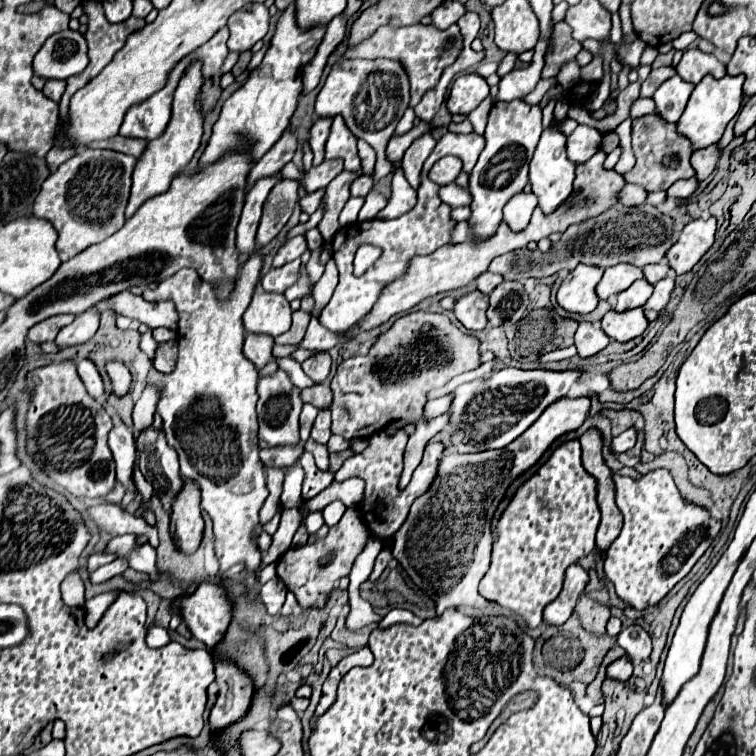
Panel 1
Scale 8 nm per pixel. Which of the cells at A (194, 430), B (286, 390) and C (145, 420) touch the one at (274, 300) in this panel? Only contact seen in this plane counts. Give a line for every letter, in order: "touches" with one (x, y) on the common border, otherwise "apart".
A: touches (244, 311)
B: apart
C: apart

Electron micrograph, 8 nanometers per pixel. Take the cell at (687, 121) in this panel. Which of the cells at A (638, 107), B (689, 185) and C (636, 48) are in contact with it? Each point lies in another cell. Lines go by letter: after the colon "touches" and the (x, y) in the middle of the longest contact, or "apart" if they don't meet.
A: apart
B: apart
C: apart

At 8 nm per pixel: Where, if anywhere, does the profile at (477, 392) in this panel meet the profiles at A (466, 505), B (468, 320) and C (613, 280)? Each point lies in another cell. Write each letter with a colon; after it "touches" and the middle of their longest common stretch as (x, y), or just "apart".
A: touches (516, 437)
B: apart
C: apart

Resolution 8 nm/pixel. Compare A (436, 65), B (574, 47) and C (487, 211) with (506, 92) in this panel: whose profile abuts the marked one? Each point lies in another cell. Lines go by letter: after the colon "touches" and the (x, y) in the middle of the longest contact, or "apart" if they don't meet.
A: apart
B: touches (544, 62)
C: touches (509, 100)

